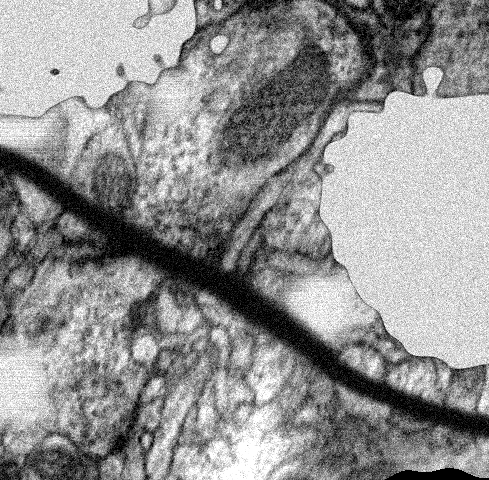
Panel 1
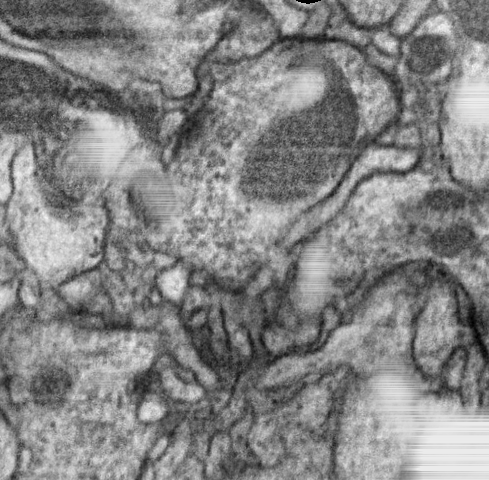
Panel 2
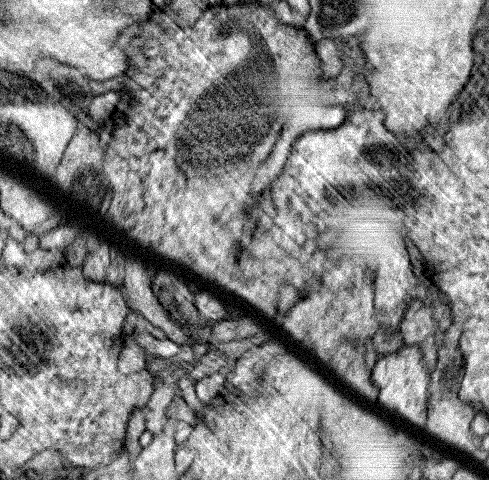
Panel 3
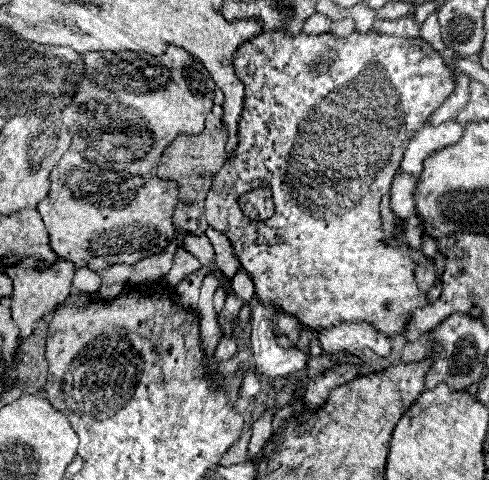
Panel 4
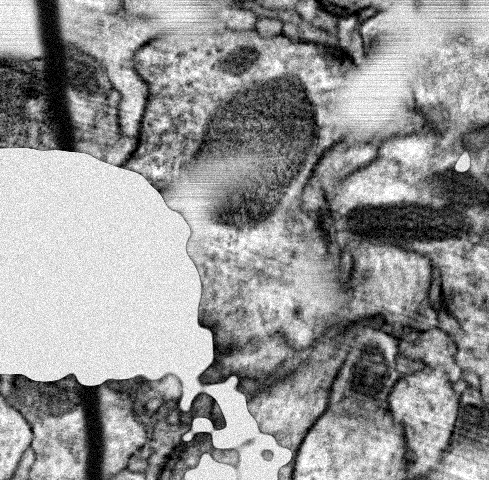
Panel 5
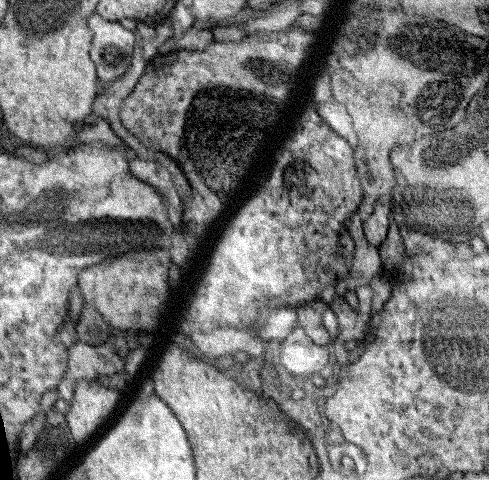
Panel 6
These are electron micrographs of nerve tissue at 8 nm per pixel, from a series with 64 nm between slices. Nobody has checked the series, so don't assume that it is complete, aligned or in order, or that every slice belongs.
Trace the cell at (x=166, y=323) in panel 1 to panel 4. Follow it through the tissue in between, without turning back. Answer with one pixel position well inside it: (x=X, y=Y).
(x=251, y=385)

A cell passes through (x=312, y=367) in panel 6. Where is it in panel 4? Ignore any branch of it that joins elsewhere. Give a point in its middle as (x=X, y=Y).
(x=269, y=358)

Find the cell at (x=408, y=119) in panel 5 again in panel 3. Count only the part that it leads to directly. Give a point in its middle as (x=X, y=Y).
(x=337, y=93)

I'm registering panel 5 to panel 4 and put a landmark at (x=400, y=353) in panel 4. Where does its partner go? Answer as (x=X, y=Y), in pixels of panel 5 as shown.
(x=308, y=363)

